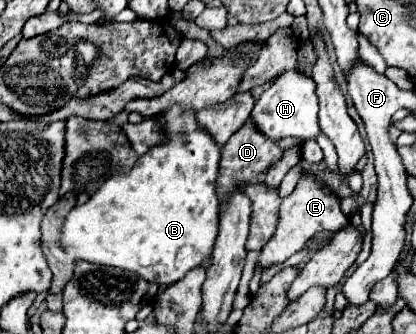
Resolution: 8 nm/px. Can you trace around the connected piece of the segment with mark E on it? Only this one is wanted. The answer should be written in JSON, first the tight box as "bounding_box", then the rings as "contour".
{"bounding_box":[256,174,348,270],"contour":[[[306,174],[298,182],[294,192],[282,200],[282,204],[280,204],[280,220],[278,220],[276,232],[268,240],[268,244],[264,244],[264,248],[260,250],[260,258],[258,258],[256,266],[260,270],[266,270],[266,268],[270,268],[274,264],[282,264],[292,254],[300,252],[306,246],[306,242],[310,238],[314,238],[314,234],[324,232],[324,230],[338,232],[338,230],[342,230],[346,226],[348,226],[348,218],[342,214],[340,200],[332,194],[330,186],[324,180],[320,180],[318,176],[314,176],[314,174]]]}

